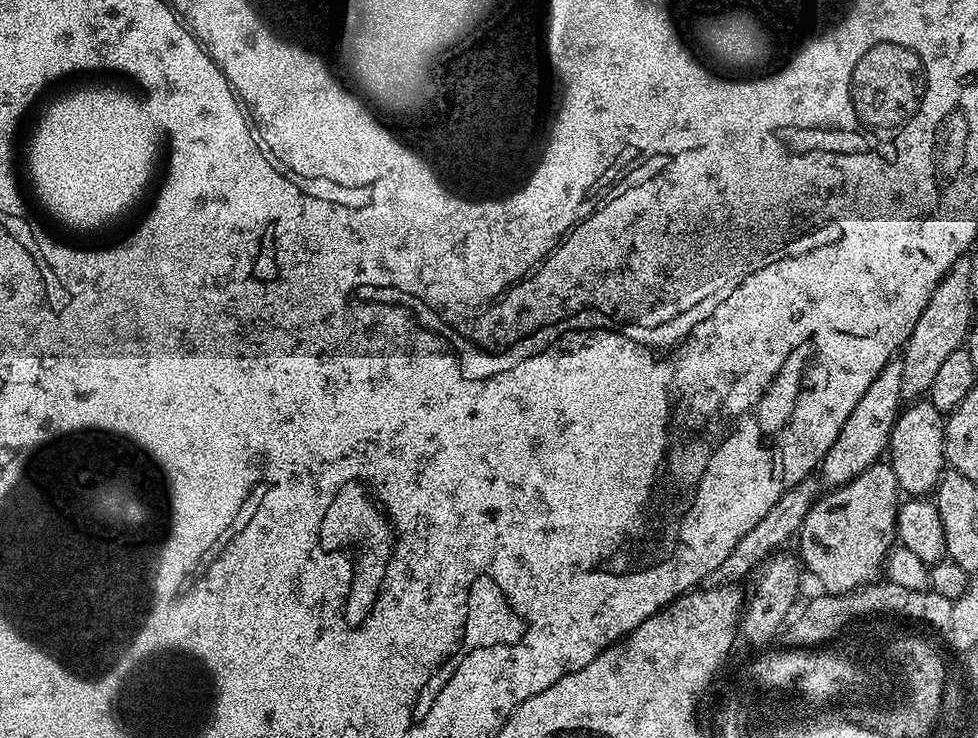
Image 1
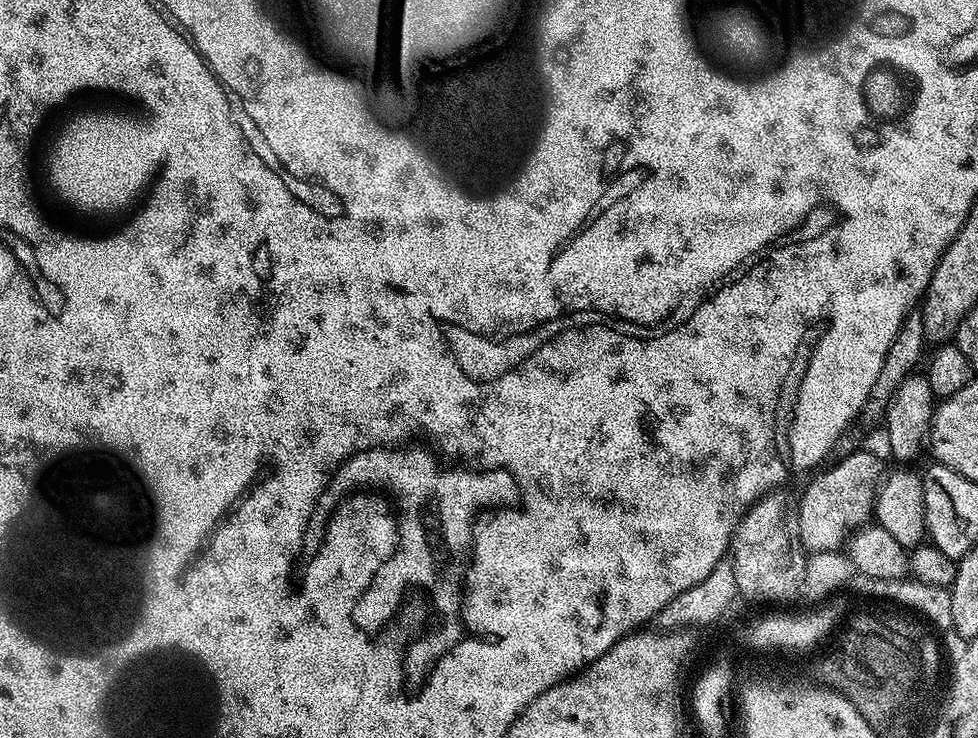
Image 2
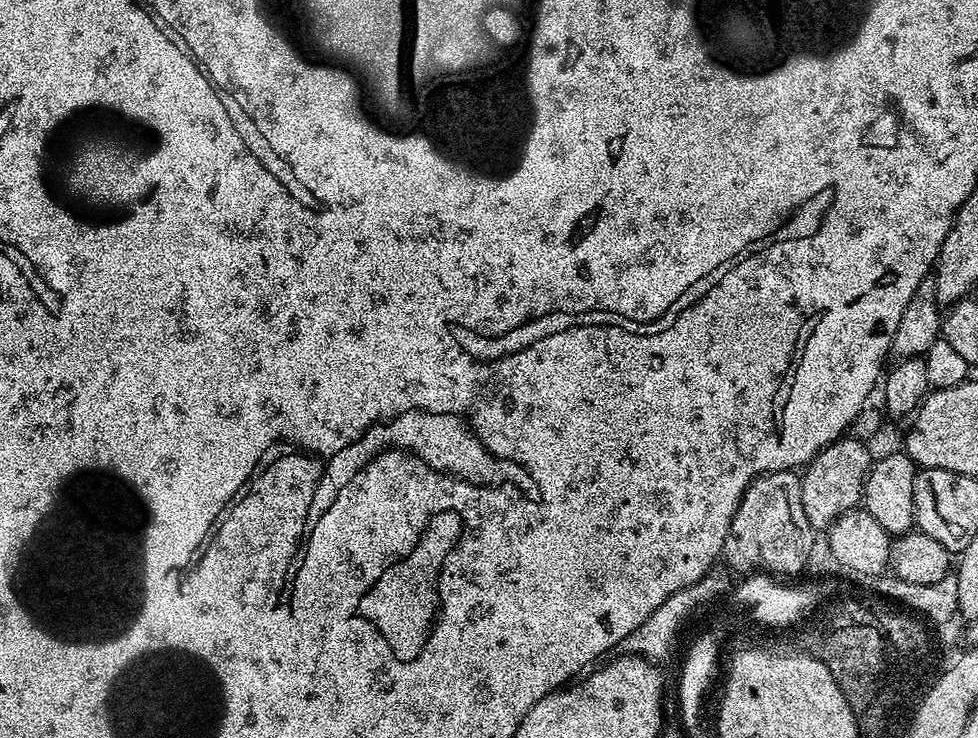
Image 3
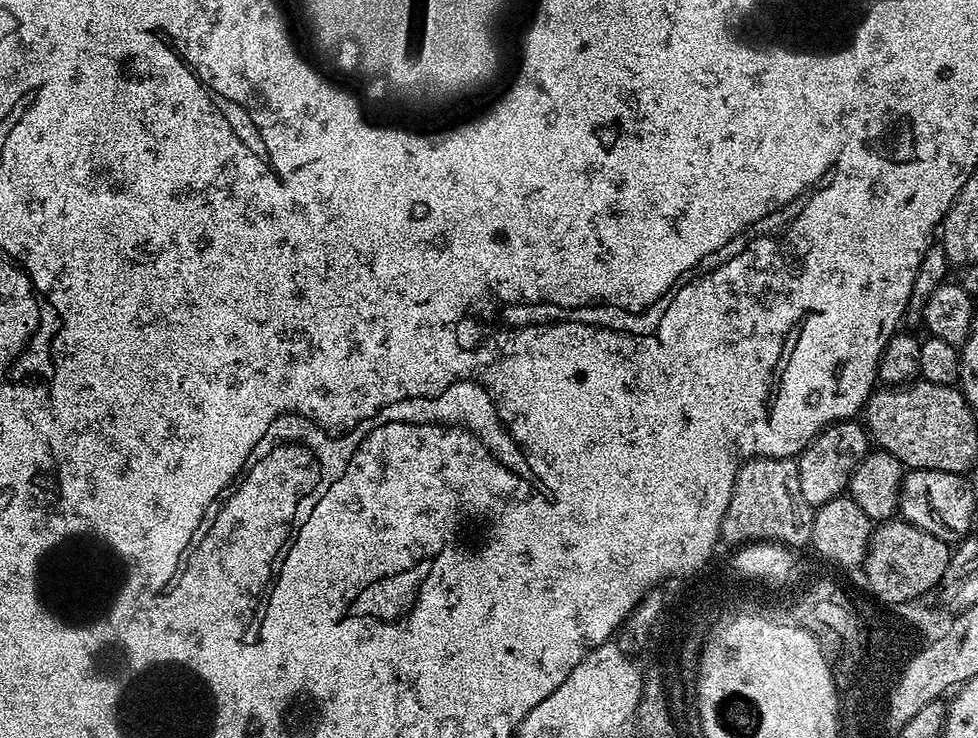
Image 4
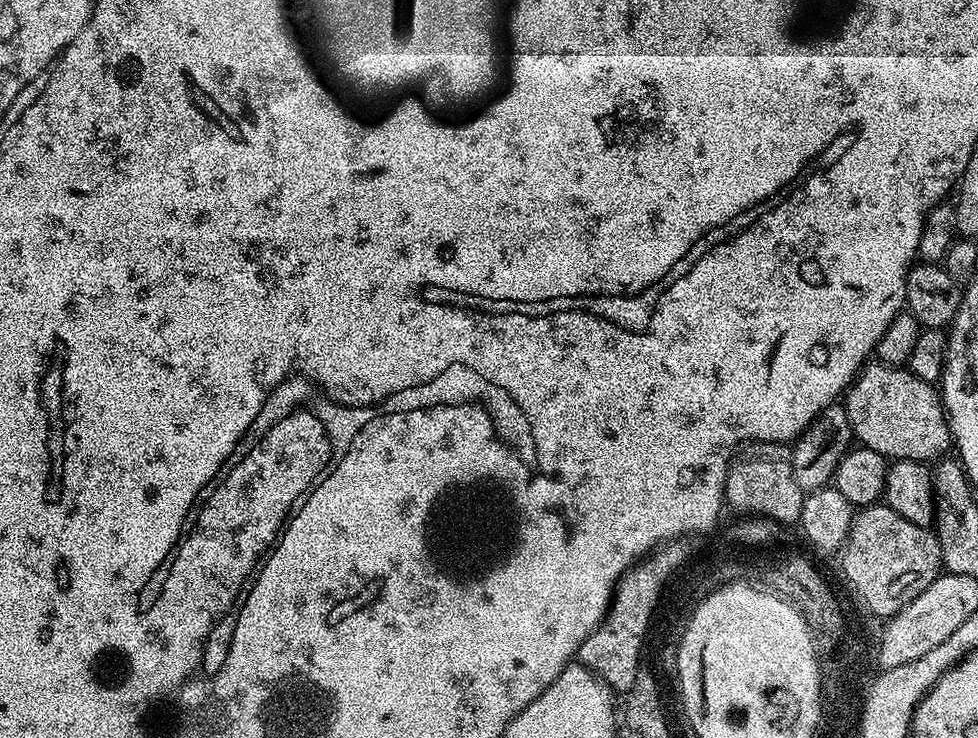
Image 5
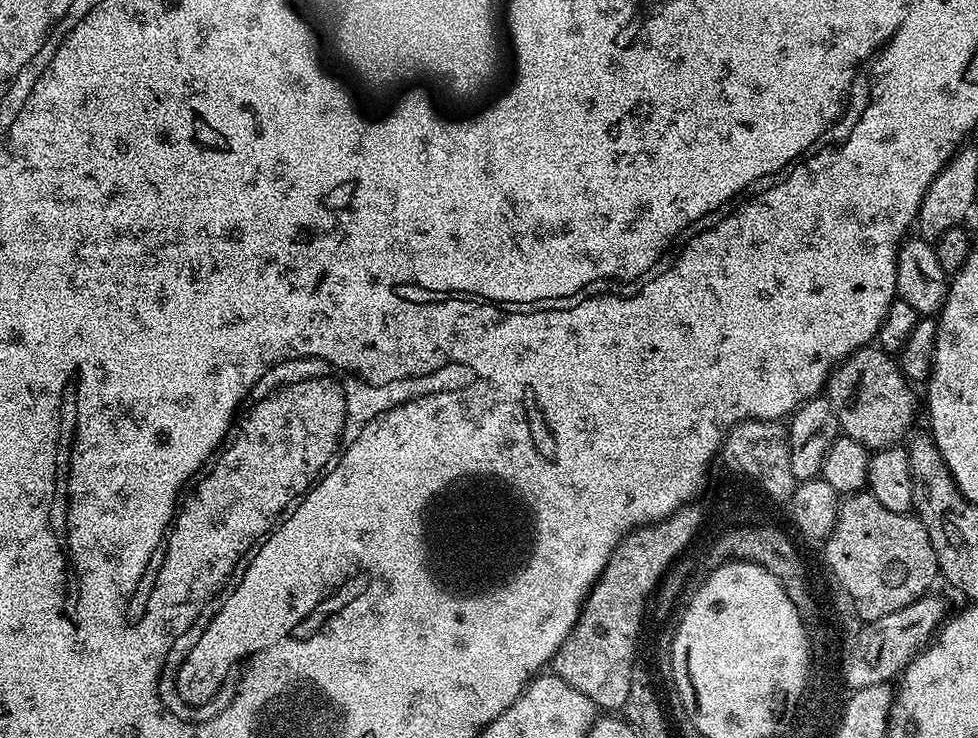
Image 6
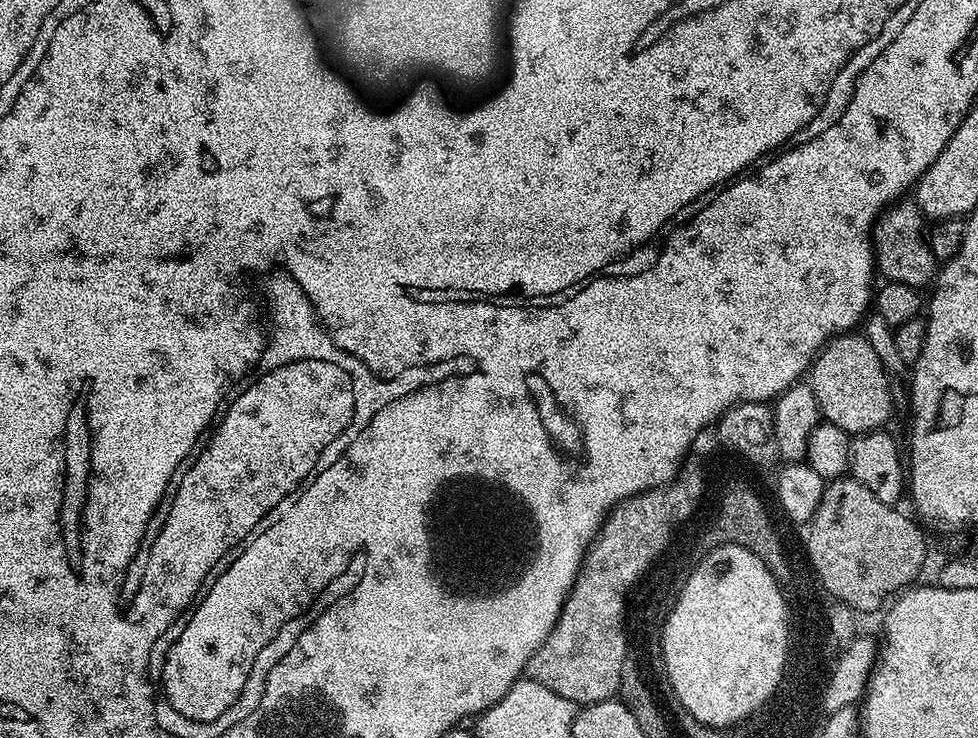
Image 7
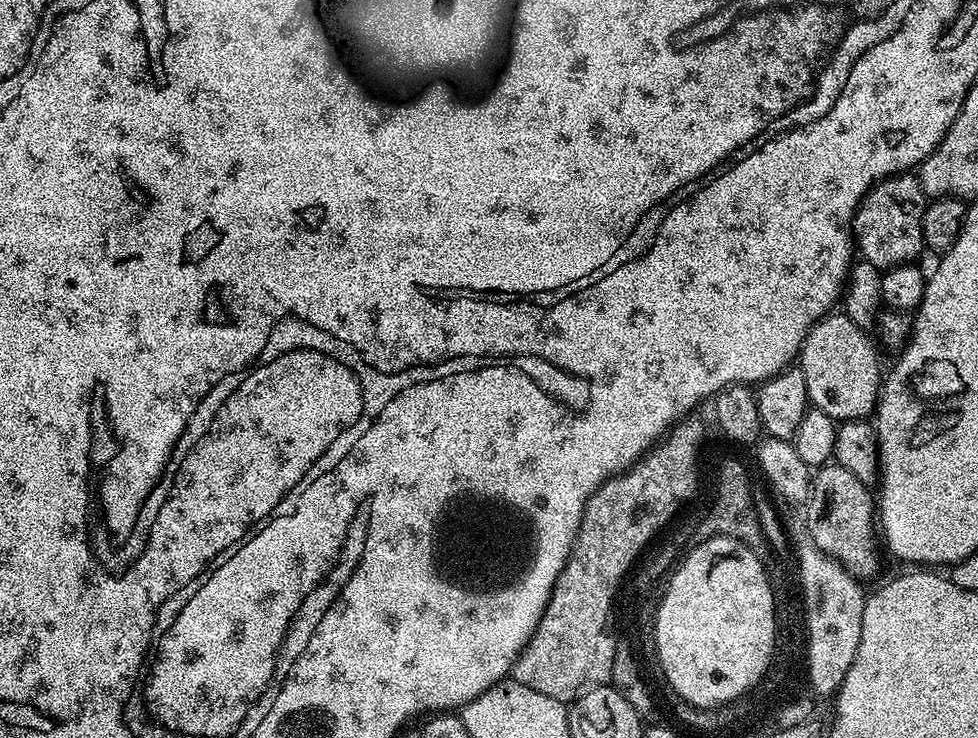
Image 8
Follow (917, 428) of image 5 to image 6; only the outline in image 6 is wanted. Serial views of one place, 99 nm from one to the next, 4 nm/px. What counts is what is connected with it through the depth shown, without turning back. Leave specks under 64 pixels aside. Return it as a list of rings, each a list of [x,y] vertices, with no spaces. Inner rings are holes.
[[[865,346],[836,365],[828,377],[826,395],[834,414],[838,414],[841,433],[854,438],[869,450],[899,445],[913,431],[916,420],[916,396],[913,385],[900,373],[900,365],[879,346]]]

